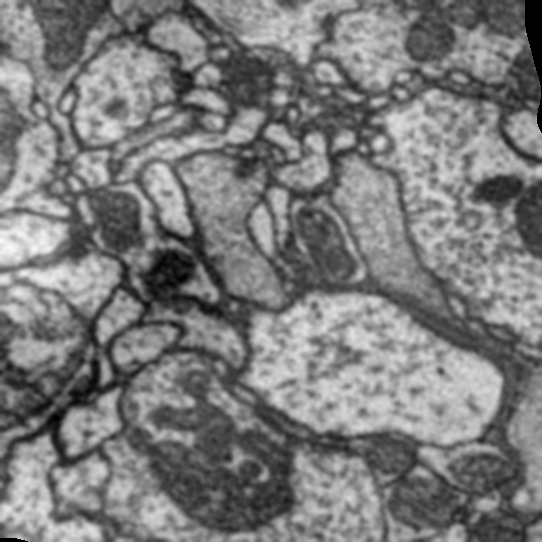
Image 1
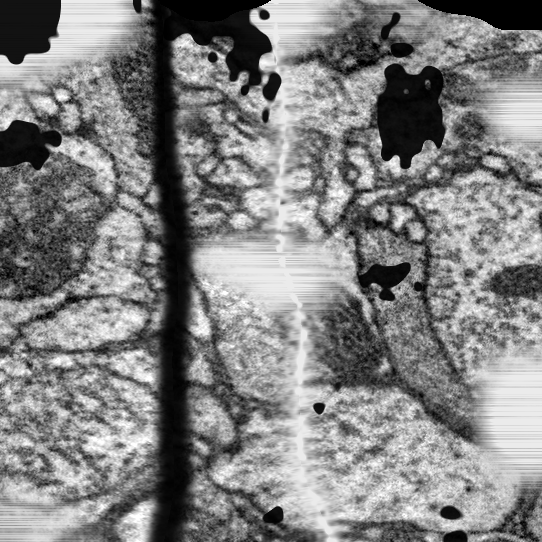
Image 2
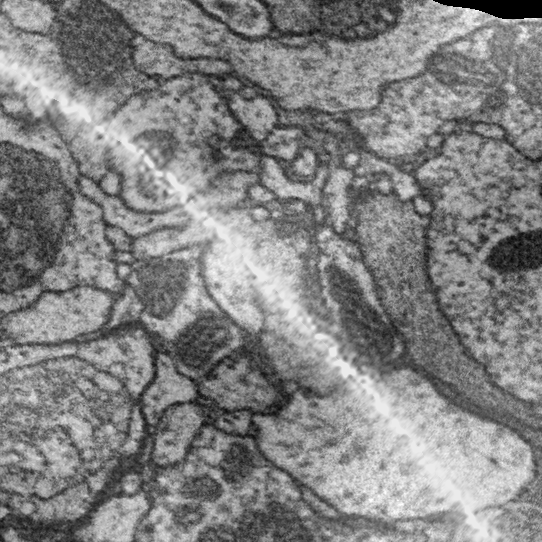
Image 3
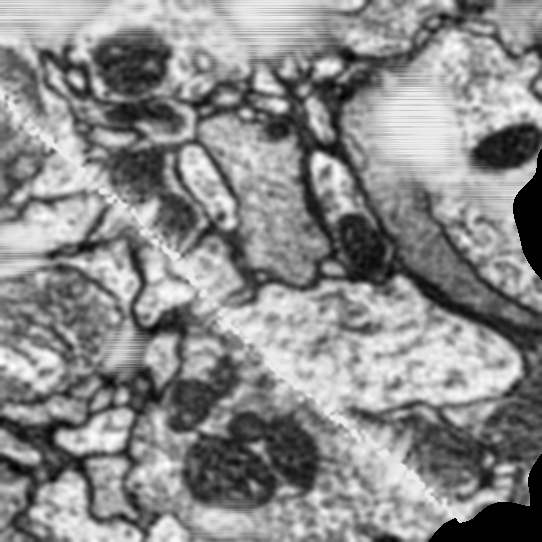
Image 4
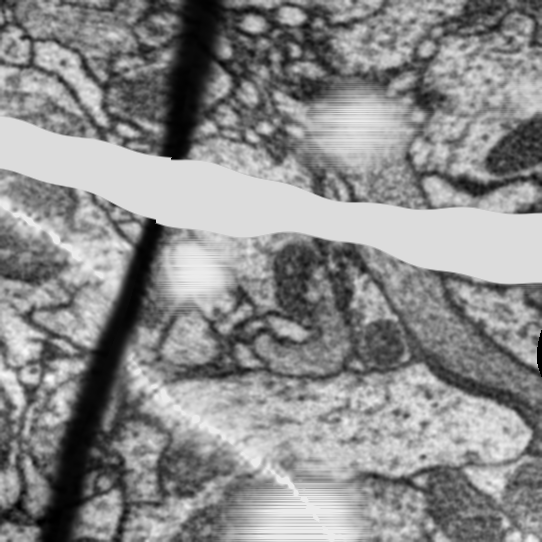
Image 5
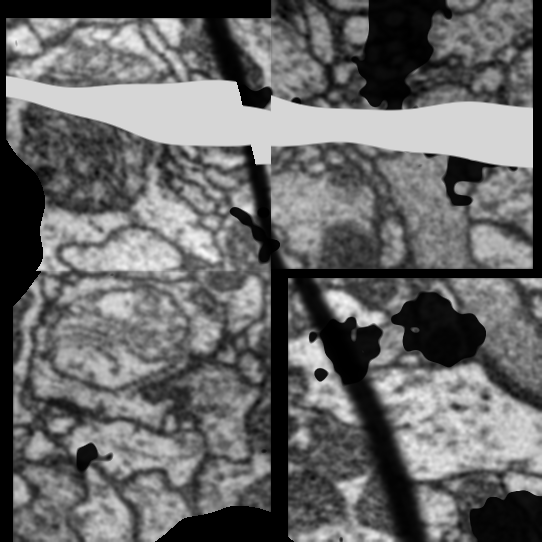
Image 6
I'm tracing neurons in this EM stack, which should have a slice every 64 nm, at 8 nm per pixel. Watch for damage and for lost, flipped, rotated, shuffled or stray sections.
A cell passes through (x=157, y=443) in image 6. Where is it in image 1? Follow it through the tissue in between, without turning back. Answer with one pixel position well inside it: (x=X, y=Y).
(x=81, y=429)

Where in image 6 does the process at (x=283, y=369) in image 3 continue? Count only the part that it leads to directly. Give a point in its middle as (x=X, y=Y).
(x=333, y=222)

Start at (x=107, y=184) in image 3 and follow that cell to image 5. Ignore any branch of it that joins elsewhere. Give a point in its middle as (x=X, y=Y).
(x=127, y=130)

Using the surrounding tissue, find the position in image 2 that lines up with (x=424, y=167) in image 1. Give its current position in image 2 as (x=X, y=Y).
(x=453, y=256)

